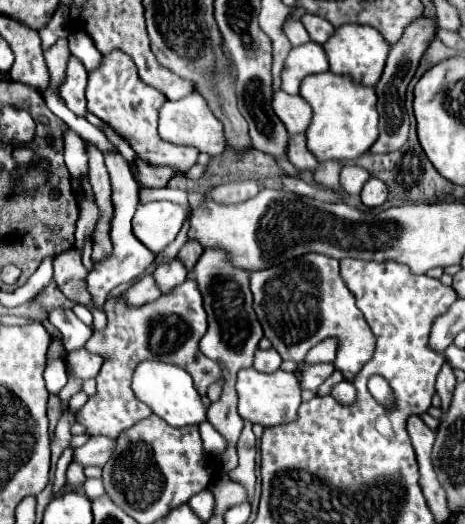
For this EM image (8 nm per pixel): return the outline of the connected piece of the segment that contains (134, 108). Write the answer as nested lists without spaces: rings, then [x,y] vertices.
[[[112,51],[102,59],[102,65],[88,73],[86,86],[86,101],[88,111],[108,123],[116,133],[120,133],[130,147],[148,163],[152,165],[170,165],[176,167],[180,173],[186,173],[194,163],[200,151],[196,147],[172,145],[160,139],[158,135],[158,109],[164,105],[166,97],[156,91],[154,87],[146,87],[140,83],[136,65],[132,59],[122,51]]]

